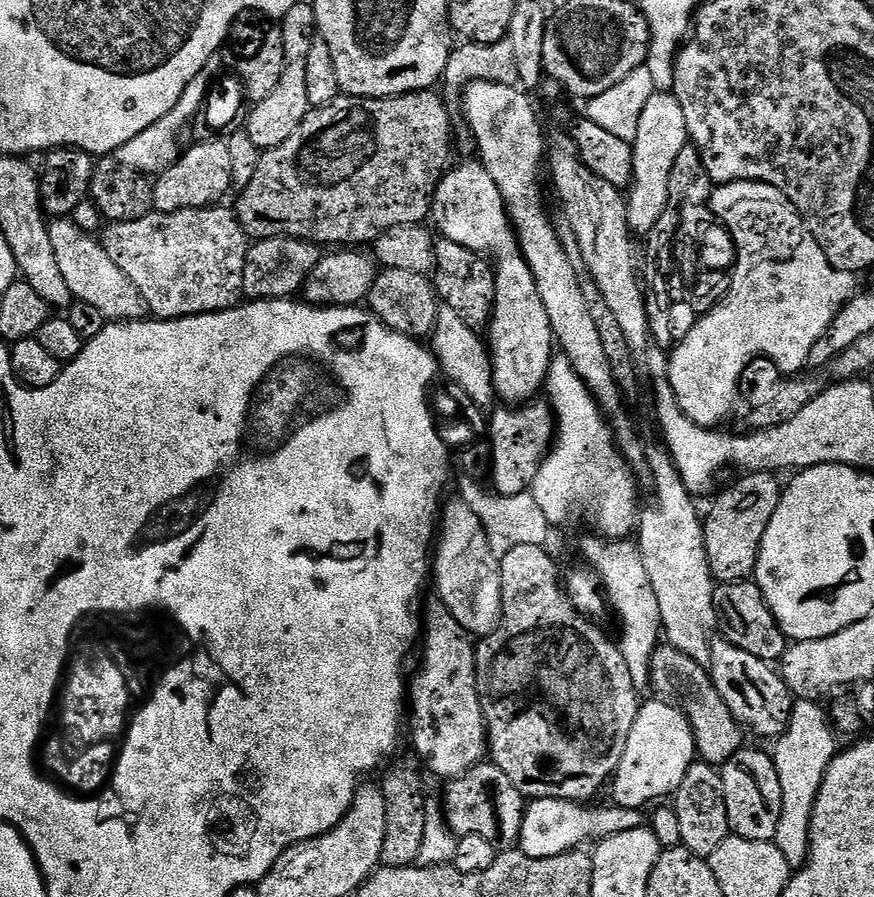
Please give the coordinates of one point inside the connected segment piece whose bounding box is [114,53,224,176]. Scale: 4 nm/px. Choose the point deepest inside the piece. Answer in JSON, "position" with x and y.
{"position":[153,151]}

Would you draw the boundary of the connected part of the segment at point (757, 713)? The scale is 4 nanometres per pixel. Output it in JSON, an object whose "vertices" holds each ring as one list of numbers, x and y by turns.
{"vertices":[[723,638,713,639,709,650,707,669,722,702,730,706,730,714,734,714,734,718,751,735,753,732,756,736,783,736,792,717,794,697,779,671,769,661,758,658]]}

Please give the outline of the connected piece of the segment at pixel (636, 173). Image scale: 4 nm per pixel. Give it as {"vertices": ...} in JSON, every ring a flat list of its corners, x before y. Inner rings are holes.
{"vertices":[[655,92,642,109,642,118,638,118,638,134,632,144,632,183,626,192,628,229,637,237,647,237,658,218,662,218,662,210,668,208,674,161,689,144,686,114,682,112,678,98,671,92]]}

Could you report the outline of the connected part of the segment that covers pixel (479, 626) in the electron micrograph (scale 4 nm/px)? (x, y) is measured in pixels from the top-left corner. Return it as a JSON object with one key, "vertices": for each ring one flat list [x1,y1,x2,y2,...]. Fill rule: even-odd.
{"vertices":[[459,498,443,505,438,517,438,535,434,540,434,555,430,560,430,576,436,580,435,595,448,607,458,626,473,638,491,634,502,618,502,570,500,557,494,554,482,522,474,510]]}

